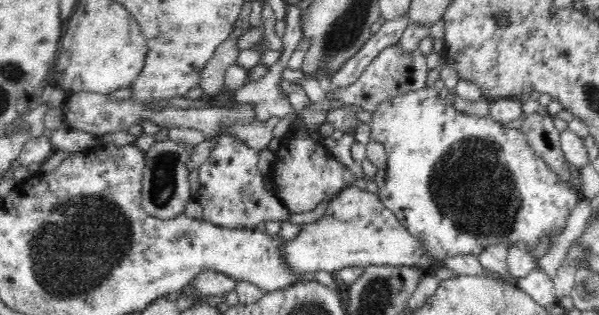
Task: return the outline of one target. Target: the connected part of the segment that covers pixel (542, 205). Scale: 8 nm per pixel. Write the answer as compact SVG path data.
M424 87L381 102L371 111L372 115L368 122L370 138L383 144L387 154L386 185L379 190L378 195L383 206L396 216L396 219L407 228L412 236L422 242L427 256L438 260L468 255L478 257L488 246L496 245L507 248L521 246L536 250L536 245L540 242L539 239L546 232L555 233L553 236L557 236L565 226L567 216L583 199L580 192L568 187L566 183L562 183L556 177L556 173L537 154L534 154L533 148L528 146L526 137L520 129L505 128L503 130L490 116L480 117L456 111L452 105L446 103L446 99L440 100L438 94L435 87Z

